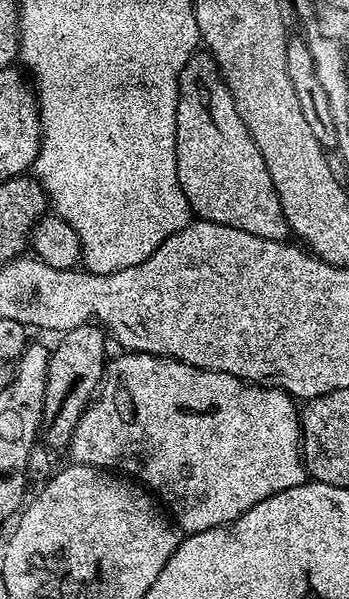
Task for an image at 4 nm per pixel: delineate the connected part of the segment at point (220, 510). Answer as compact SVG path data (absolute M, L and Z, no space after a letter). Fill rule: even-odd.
M120 352L116 359L107 363L104 379L100 381L100 388L92 403L86 408L82 420L78 420L78 428L74 428L72 443L67 453L72 454L71 461L82 466L98 466L101 468L119 468L127 477L143 484L163 505L177 526L185 535L206 532L210 528L224 526L228 522L238 520L242 512L254 508L266 496L274 496L278 492L286 492L286 488L294 488L306 481L304 456L300 452L300 416L296 410L297 403L292 395L285 390L278 390L275 386L262 386L251 382L244 382L241 378L230 376L226 372L203 370L176 358L162 358L158 354L138 354L135 352Z

